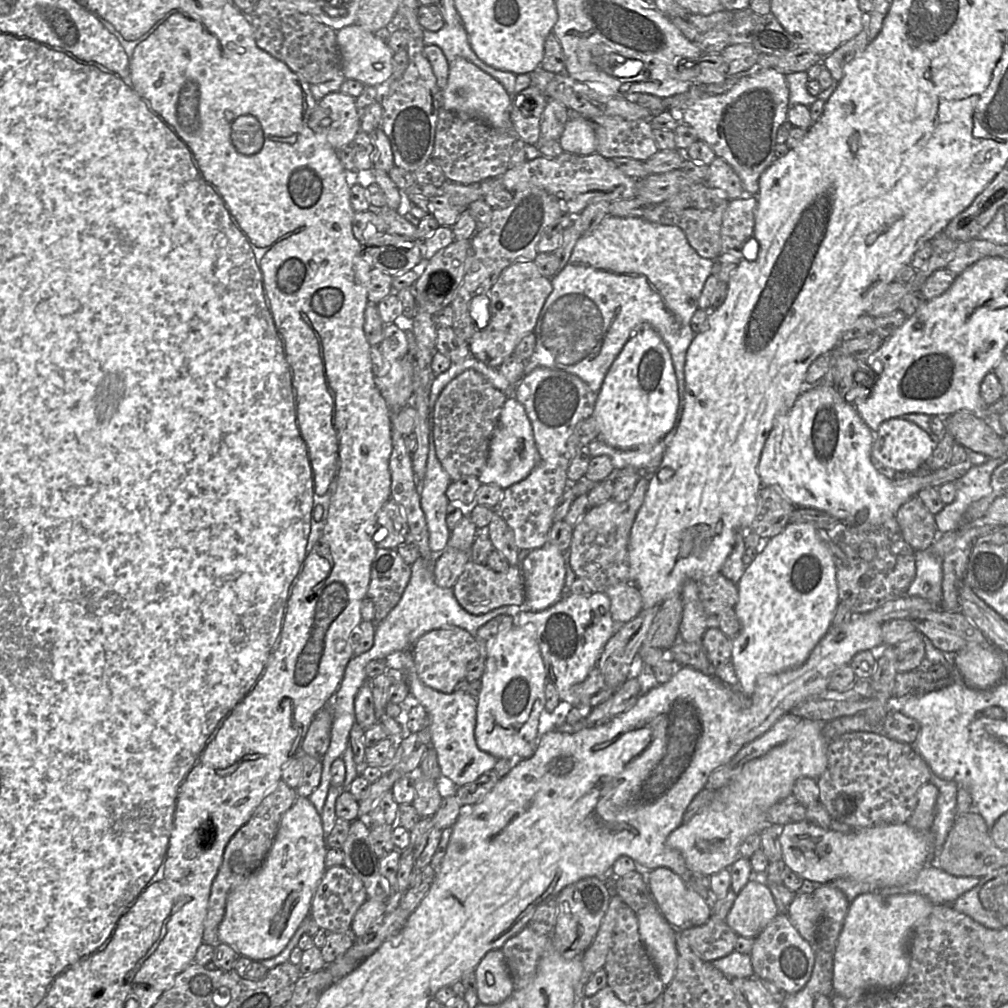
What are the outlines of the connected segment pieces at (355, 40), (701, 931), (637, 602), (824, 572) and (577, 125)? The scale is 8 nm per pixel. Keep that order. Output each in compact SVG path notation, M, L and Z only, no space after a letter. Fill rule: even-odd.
M355 23L336 31L336 41L341 56L342 74L346 79L356 80L365 86L376 88L384 88L390 82L394 52L374 33Z
M710 916L702 925L680 930L691 950L702 960L712 962L734 951L738 934L726 920Z
M620 582L608 586L604 592L610 599L610 612L616 623L630 621L642 609L642 597L634 583Z
M789 522L781 533L764 540L760 552L737 583L737 589L738 601L734 609L740 622L740 631L732 638L731 661L739 689L750 697L760 677L802 665L833 625L839 603L836 566L820 530L811 523Z
M568 119L558 142L564 152L580 156L596 153L595 132L583 119Z

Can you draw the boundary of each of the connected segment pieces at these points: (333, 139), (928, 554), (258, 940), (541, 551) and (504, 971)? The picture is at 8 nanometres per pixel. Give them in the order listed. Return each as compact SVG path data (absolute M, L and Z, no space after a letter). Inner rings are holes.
M341 92L327 94L313 110L309 127L335 150L351 144L360 130L356 98Z
M930 549L915 551L916 574L905 595L918 596L940 607L942 600L942 564Z
M298 796L283 814L274 842L262 864L228 895L224 917L218 926L220 943L231 946L239 956L262 961L280 954L304 919L310 915L311 901L325 871L327 845L321 815L308 797Z
M545 544L531 550L523 560L521 572L526 609L543 611L562 598L565 563L563 552L555 545Z
M493 949L475 968L477 996L484 1005L497 1005L509 998L514 989L502 949Z

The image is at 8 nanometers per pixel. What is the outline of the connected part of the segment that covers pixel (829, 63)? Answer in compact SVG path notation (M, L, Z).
M867 29L842 44L830 55L822 58L822 63L831 73L836 82L840 82L844 75L844 68L848 63L861 54L870 43Z

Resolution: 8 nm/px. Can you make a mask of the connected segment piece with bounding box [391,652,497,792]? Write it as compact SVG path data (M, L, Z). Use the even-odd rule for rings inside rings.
M411 652L397 653L391 659L391 665L397 665L405 673L405 682L410 690L410 703L417 703L426 709L431 727L430 746L436 751L441 781L445 783L447 792L454 792L456 787L469 784L493 770L497 758L480 750L474 736L477 699L469 694L458 694L455 691L443 693L426 686L415 670Z

